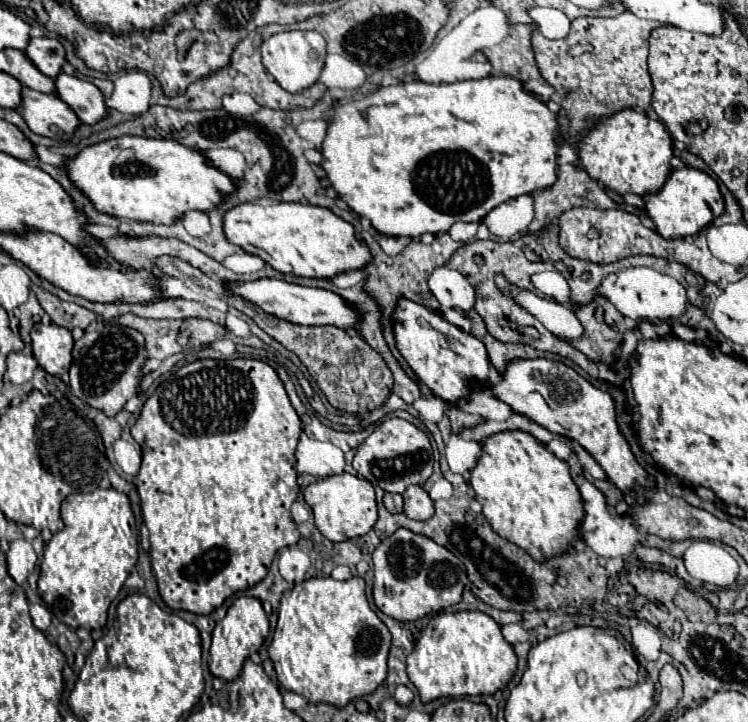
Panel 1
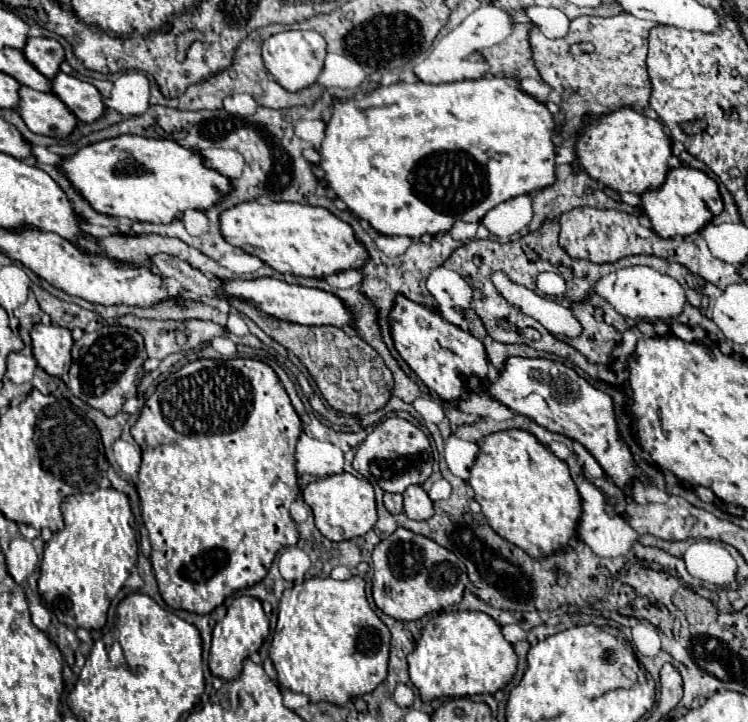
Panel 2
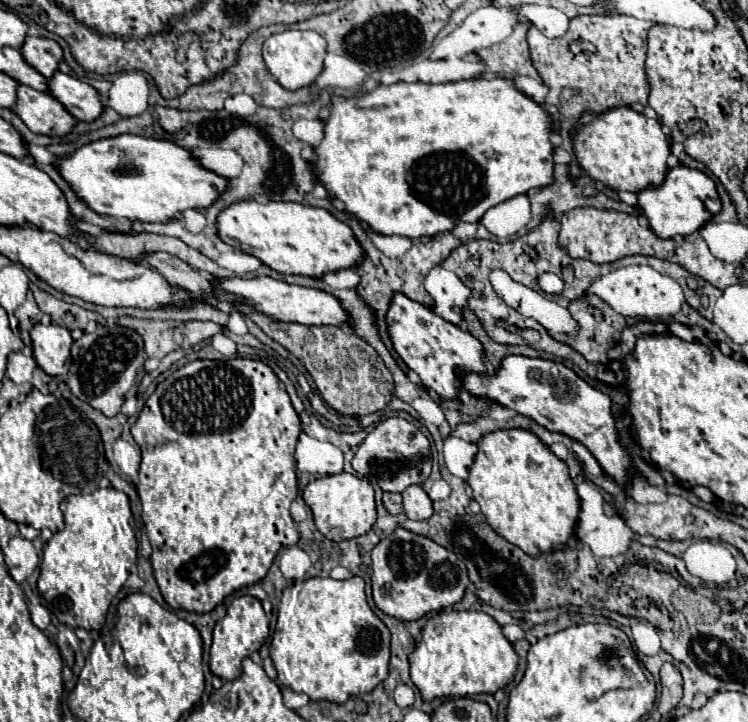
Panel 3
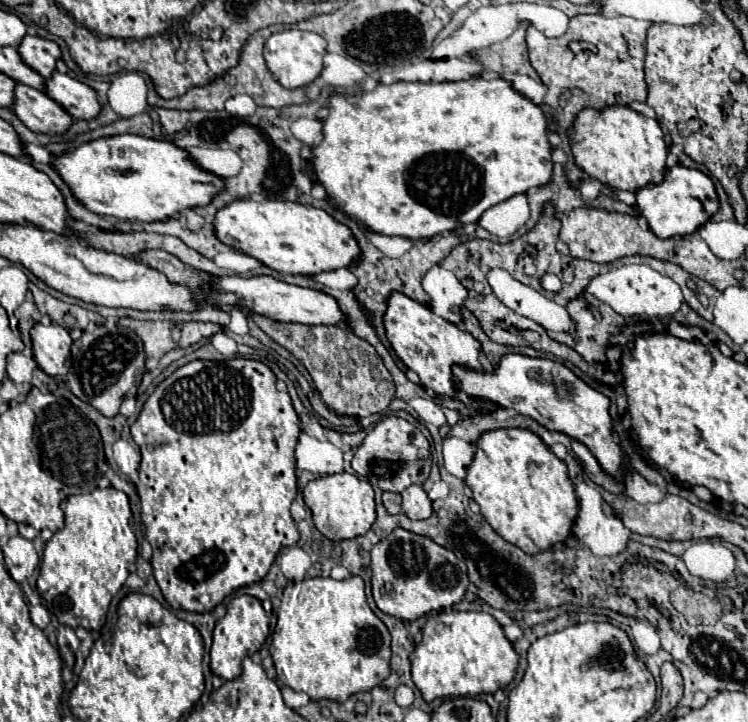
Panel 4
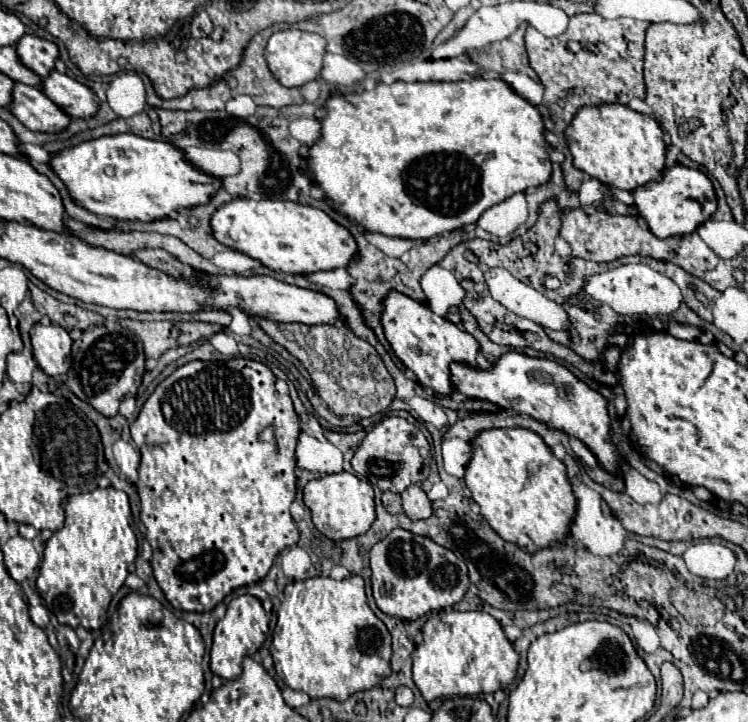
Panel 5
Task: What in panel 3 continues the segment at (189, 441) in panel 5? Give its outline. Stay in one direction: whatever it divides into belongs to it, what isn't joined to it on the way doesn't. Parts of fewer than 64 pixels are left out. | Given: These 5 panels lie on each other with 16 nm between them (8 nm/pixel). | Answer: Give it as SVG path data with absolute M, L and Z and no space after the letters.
M232 358L232 360L194 360L180 370L176 370L172 376L168 376L164 382L158 384L154 394L146 400L138 420L134 422L132 438L142 450L142 464L140 464L140 480L136 484L140 502L142 502L142 522L146 526L148 540L152 544L152 568L156 582L160 586L160 592L164 600L174 608L182 608L188 612L206 614L212 612L226 596L232 592L252 586L260 582L276 554L286 548L294 546L298 542L298 530L296 522L290 516L290 504L298 494L298 478L296 478L296 460L294 460L294 448L300 436L300 418L296 410L292 408L290 396L278 388L276 374L260 360L244 360L244 358Z

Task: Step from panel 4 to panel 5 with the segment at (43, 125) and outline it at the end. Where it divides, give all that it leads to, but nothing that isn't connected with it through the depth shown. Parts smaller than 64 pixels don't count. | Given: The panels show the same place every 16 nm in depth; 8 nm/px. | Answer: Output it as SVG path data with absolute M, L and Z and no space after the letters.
M14 82L12 102L8 110L30 130L34 132L60 132L70 124L66 116L52 100L48 100L38 88Z

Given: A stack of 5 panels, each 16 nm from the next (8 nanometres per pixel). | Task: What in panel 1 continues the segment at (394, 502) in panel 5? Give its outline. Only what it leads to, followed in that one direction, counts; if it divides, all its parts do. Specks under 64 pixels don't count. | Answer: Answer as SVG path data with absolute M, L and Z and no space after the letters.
M384 494L384 506L388 508L388 512L392 514L400 514L402 512L402 496L400 494Z

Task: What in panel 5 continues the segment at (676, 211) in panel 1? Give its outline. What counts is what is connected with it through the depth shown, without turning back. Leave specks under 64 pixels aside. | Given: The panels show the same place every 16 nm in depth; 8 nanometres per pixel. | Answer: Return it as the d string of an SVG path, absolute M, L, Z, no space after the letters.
M680 164L666 166L662 170L662 180L648 182L632 192L634 208L646 220L650 232L660 238L692 234L702 222L706 222L716 212L716 194L712 182L706 174Z

